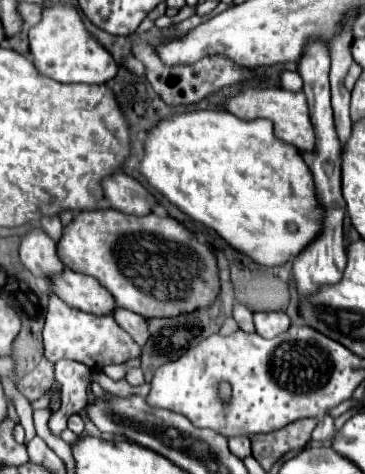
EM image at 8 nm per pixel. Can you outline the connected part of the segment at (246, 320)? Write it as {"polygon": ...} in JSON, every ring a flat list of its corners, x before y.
{"polygon":[[235,304,235,308,233,308,233,318,237,320,239,328,245,328,245,332,255,332,253,312,247,310,243,304]]}

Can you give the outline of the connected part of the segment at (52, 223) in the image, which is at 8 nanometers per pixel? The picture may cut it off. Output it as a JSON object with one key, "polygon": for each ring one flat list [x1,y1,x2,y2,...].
{"polygon":[[53,216,53,218,41,218,39,224,41,224,41,228,43,228,55,242,61,240,61,230,63,230,63,226,61,226,59,216]]}

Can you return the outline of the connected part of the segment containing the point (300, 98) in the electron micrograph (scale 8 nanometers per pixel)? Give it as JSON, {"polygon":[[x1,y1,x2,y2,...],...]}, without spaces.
{"polygon":[[243,86,241,92,227,102,227,110,241,120,253,118,269,118,275,126,275,136,297,146,303,152,311,152,315,148,315,132,309,118,309,108,303,92,289,92,281,88,263,88,263,86]]}

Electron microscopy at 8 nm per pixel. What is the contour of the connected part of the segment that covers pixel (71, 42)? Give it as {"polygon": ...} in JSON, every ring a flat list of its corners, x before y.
{"polygon":[[55,4,53,8,47,8,41,22,29,30,29,46,37,70,55,82,105,84,115,78,115,72,119,70,113,56,85,30,79,14,71,6]]}

